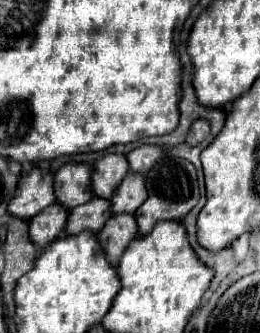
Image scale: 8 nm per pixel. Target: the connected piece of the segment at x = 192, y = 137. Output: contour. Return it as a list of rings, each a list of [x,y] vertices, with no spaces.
[[[198,118],[198,120],[194,120],[194,124],[192,124],[192,128],[190,128],[188,136],[186,136],[186,144],[196,146],[196,144],[200,144],[208,134],[210,134],[210,122],[204,120],[204,118]]]

